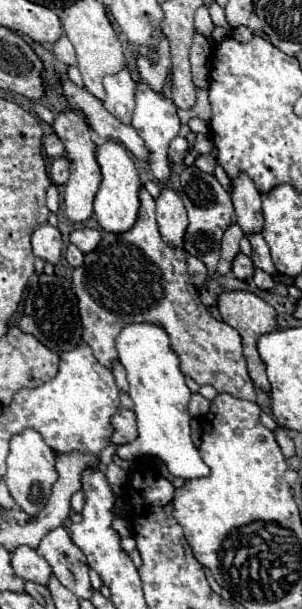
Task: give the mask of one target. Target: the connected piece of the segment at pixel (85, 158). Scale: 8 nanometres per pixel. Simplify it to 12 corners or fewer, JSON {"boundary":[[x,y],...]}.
{"boundary":[[77,111],[55,117],[53,133],[71,161],[65,215],[93,215],[101,183],[89,125]]}

